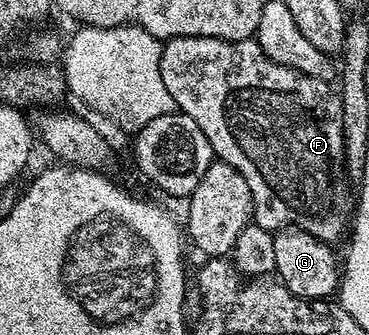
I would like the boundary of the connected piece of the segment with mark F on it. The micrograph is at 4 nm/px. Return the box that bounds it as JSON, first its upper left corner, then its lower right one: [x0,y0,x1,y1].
[159,37,351,244]

